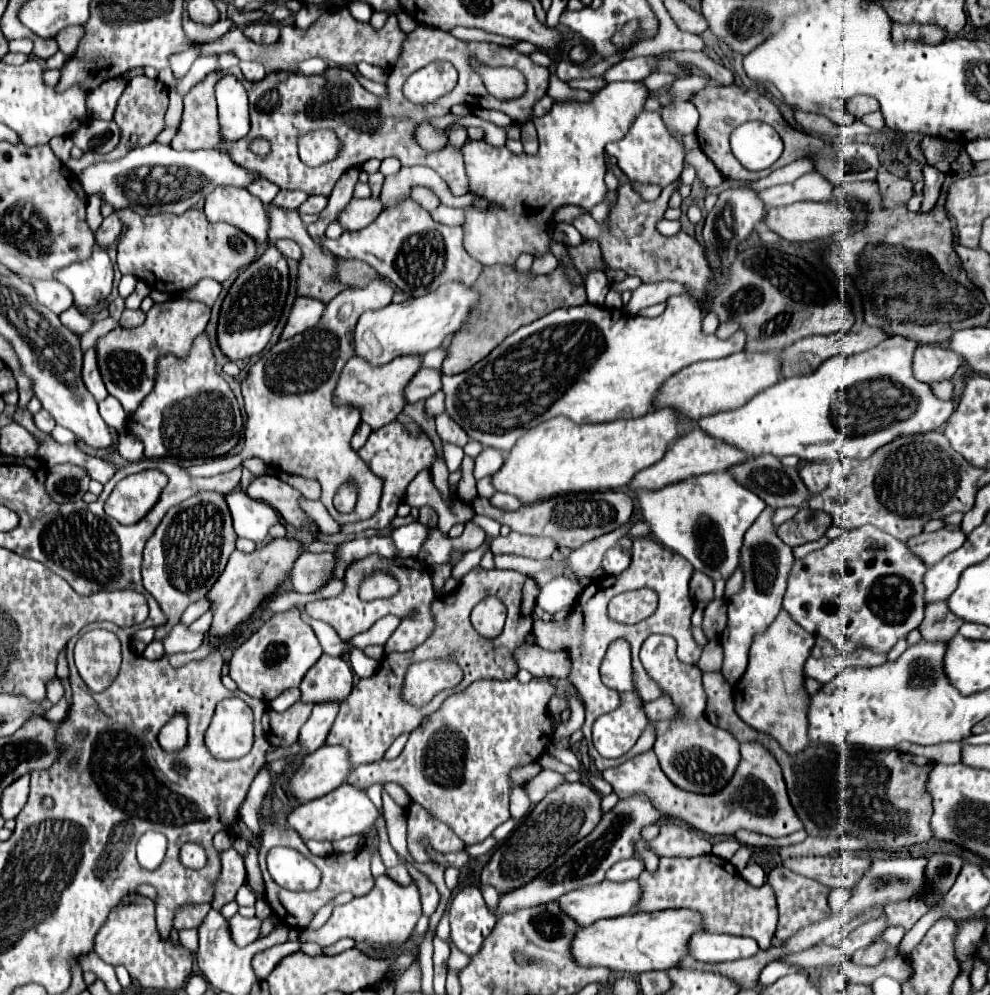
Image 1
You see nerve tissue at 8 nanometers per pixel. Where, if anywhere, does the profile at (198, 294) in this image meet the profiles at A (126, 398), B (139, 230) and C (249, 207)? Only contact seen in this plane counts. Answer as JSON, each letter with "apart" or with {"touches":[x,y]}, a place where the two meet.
{"A":{"touches":[196,300]},"B":{"touches":[200,281]},"C":"apart"}

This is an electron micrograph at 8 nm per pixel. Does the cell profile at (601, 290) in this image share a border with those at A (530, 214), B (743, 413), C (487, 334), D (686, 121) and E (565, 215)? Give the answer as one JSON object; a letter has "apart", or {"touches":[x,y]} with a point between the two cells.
{"A":"apart","B":"apart","C":{"touches":[585,292]},"D":"apart","E":"apart"}

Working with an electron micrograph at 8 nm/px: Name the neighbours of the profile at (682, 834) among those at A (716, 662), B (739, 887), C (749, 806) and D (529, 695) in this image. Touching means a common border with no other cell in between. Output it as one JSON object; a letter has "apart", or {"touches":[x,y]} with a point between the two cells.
{"A":"apart","B":{"touches":[685,857]},"C":{"touches":[691,827]},"D":"apart"}

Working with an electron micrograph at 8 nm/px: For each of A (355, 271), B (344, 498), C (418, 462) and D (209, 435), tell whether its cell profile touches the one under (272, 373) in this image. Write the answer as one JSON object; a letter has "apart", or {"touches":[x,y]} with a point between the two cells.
{"A":{"touches":[366,285]},"B":{"touches":[356,499]},"C":{"touches":[381,490]},"D":{"touches":[216,456]}}

